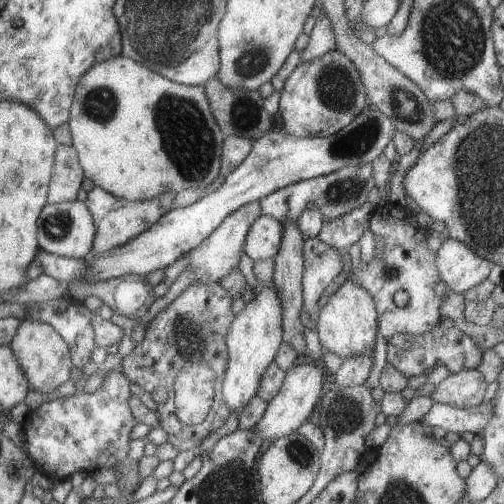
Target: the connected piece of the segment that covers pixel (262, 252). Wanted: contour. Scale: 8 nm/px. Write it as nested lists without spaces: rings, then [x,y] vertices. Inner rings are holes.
[[[262,214],[250,228],[244,242],[244,252],[253,261],[274,259],[283,236],[283,224]]]

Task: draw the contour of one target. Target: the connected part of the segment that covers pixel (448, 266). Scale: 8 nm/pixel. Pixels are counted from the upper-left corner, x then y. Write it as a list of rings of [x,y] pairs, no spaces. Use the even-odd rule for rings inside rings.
[[[450,237],[436,251],[436,257],[442,281],[456,293],[466,293],[484,282],[494,266]]]

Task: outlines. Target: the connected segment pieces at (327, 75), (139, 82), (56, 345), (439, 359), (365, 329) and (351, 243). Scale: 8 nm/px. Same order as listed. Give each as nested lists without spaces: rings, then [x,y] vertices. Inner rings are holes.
[[[337,49],[312,61],[303,61],[286,78],[278,112],[283,130],[297,138],[328,137],[351,124],[368,106],[367,93],[357,67]]]
[[[123,55],[94,64],[94,66],[80,78],[73,99],[69,125],[73,146],[78,154],[78,159],[85,176],[89,177],[96,187],[101,187],[103,190],[115,196],[127,199],[128,201],[137,202],[151,200],[164,192],[174,192],[177,194],[182,190],[190,190],[199,187],[202,189],[208,188],[221,174],[223,141],[225,140],[225,135],[214,119],[204,86],[191,86],[173,82]]]
[[[26,317],[21,321],[9,346],[20,367],[24,370],[30,389],[38,391],[46,397],[57,387],[70,380],[73,363],[68,344],[50,324]]]
[[[440,324],[434,326],[428,334],[422,336],[408,336],[408,334],[398,334],[388,340],[387,362],[396,366],[400,373],[406,378],[420,376],[420,374],[430,374],[436,366],[444,365],[451,374],[467,369],[478,369],[478,364],[482,360],[482,346],[478,346],[468,334],[464,334],[460,328],[453,325],[451,328],[442,328]]]
[[[350,277],[334,292],[328,302],[313,315],[317,322],[317,330],[321,345],[341,359],[374,352],[378,310],[374,300],[366,290]]]
[[[367,201],[349,214],[326,220],[318,237],[330,247],[348,250],[357,245],[361,236],[368,230],[374,211],[375,207]]]

